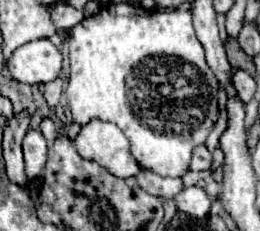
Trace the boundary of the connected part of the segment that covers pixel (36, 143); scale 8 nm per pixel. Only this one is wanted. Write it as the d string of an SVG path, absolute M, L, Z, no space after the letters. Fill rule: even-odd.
M28 130L22 142L22 150L24 150L24 162L26 162L26 176L30 180L38 178L42 174L42 168L46 164L46 138L42 136L40 130Z

